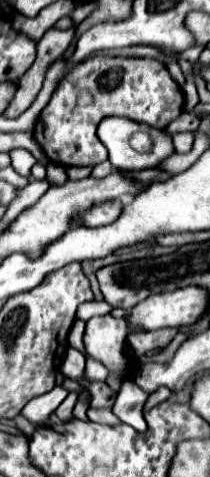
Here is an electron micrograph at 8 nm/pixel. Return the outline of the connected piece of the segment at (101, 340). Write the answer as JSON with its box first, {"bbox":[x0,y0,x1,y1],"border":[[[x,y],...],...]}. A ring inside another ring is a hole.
{"bbox":[85,316,133,392],"border":[[[93,316],[85,326],[85,350],[95,360],[105,364],[111,370],[107,384],[117,392],[121,382],[129,374],[133,374],[133,360],[125,356],[125,338],[127,338],[127,324],[123,318],[109,316]]]}

